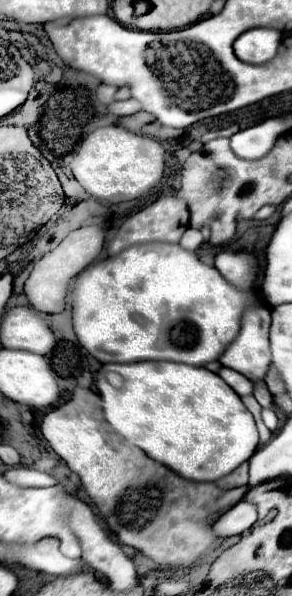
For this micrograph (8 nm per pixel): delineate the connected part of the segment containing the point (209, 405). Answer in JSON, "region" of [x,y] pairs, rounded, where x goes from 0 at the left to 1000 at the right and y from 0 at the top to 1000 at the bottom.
{"region":[[[370,609],[329,629],[363,706],[514,770],[651,807],[747,807],[884,753],[884,720],[829,669],[753,629],[630,609]]]}

